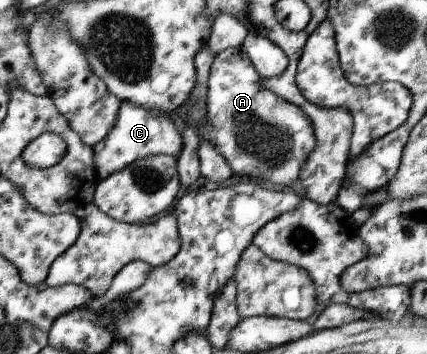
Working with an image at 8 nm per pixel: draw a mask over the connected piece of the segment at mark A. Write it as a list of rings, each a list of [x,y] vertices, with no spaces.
[[[241,46],[215,55],[208,89],[203,139],[215,145],[239,179],[260,177],[290,189],[317,146],[313,122],[305,111],[262,85],[256,65]]]

